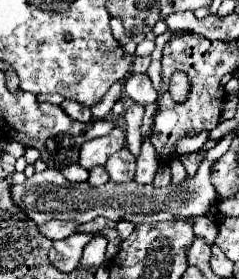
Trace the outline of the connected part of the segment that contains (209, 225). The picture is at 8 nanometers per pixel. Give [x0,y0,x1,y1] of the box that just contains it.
[176,217,216,245]

